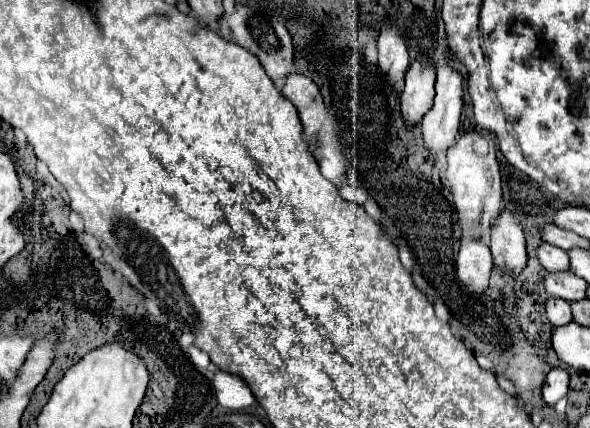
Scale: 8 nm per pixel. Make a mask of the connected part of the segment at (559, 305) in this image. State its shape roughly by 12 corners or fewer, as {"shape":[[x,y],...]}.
{"shape":[[556,297],[546,299],[546,315],[552,325],[572,321],[570,305]]}

